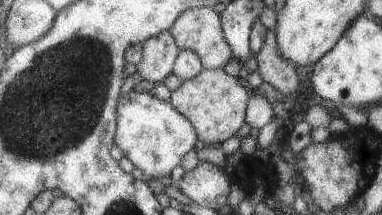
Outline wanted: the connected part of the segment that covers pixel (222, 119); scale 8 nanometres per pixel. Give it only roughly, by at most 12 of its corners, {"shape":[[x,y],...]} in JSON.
{"shape":[[208,68],[172,93],[202,141],[220,147],[248,122],[250,86]]}

